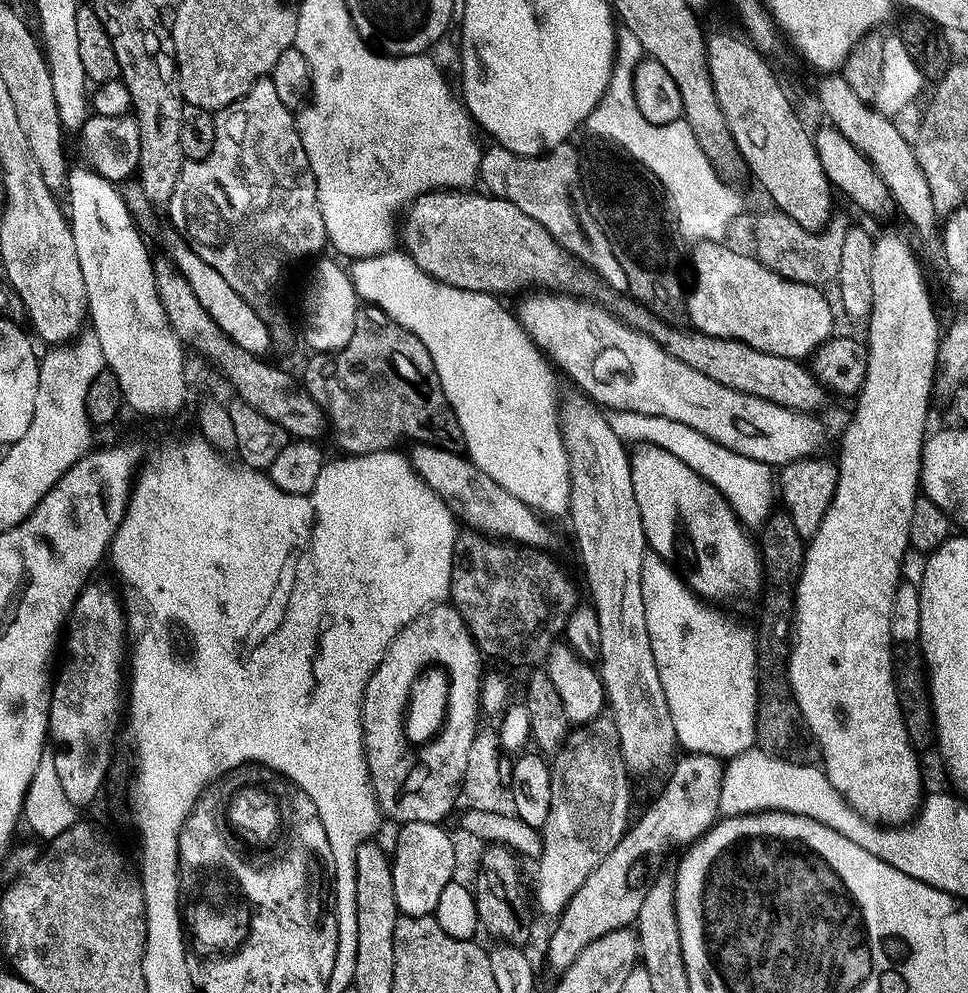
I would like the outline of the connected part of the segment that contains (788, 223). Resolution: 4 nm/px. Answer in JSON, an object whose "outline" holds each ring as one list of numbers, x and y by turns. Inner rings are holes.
{"outline":[[777,208,762,211,754,222,754,254,772,272,800,284,825,286,833,283,842,258,842,245,848,222,835,215,819,232,806,231]]}

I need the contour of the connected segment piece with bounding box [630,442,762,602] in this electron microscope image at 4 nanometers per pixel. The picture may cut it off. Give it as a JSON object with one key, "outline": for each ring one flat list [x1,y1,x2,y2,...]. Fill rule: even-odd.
{"outline":[[644,442,637,452,631,453,630,478,634,482,634,498,638,502,638,514,642,514,642,530,648,539,648,547,665,563,672,566,679,577,699,597,708,602,728,600,731,596,752,596,762,588,762,557,757,545,747,536,745,525,724,500,723,494,710,482,706,482,682,458,670,454,662,446]]}

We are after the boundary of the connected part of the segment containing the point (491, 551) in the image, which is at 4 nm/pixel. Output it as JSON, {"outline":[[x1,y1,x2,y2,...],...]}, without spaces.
{"outline":[[473,530,457,535,448,587,450,604,460,612,485,657,530,668,545,663,550,649,561,639,578,597,567,574,548,554]]}

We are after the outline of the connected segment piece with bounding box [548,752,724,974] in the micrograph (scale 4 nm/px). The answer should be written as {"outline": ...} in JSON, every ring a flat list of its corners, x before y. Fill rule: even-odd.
{"outline":[[698,752,681,756,676,765,671,765,672,773,660,797,637,820,635,817,618,846,614,846,614,850,610,850,610,854,598,862,590,878,578,886,555,921,556,929,548,940,548,964,554,973,564,973,588,943,602,938,604,934,610,934,616,928,635,925,642,910,642,898,650,883,648,860,662,855,671,840,679,846,687,846,716,823,721,813,720,791,724,776,721,758]]}

